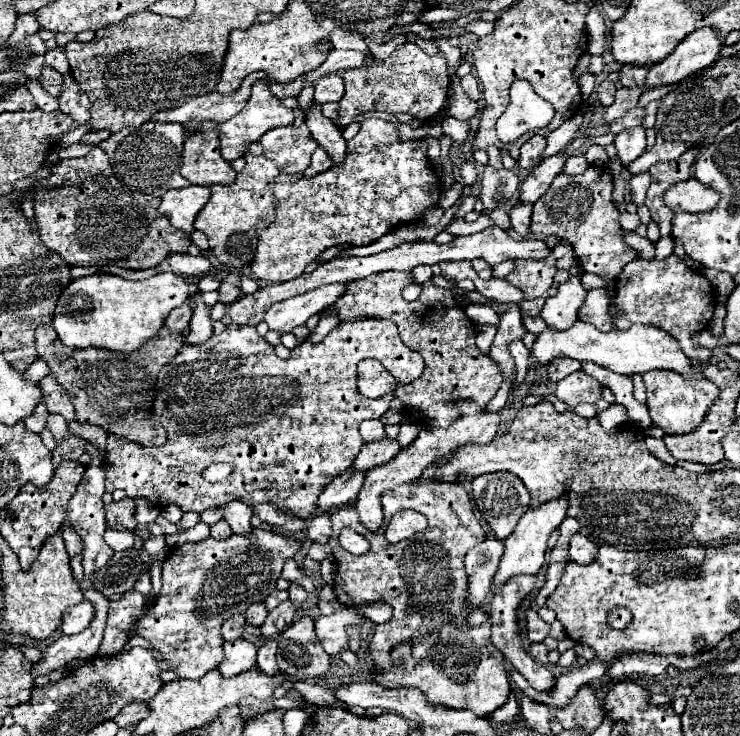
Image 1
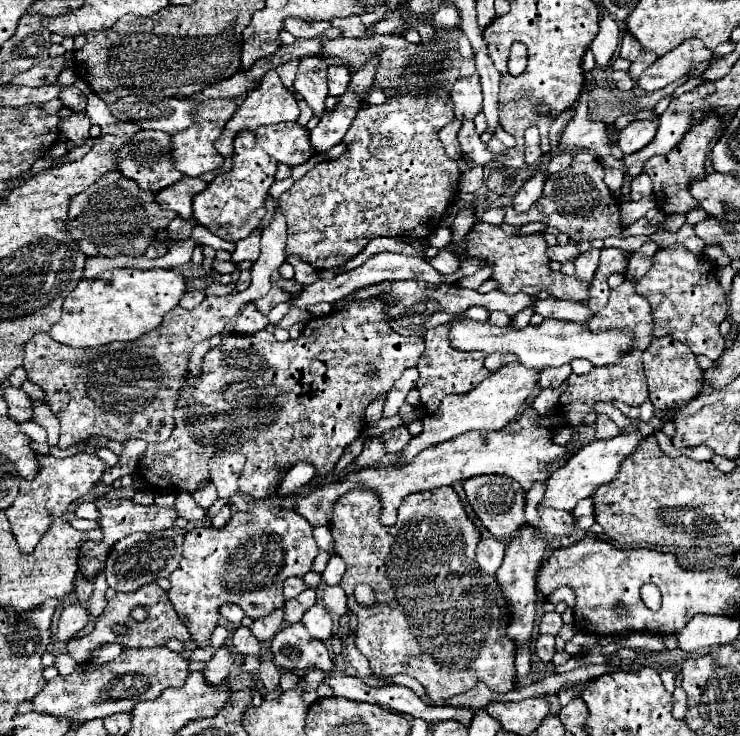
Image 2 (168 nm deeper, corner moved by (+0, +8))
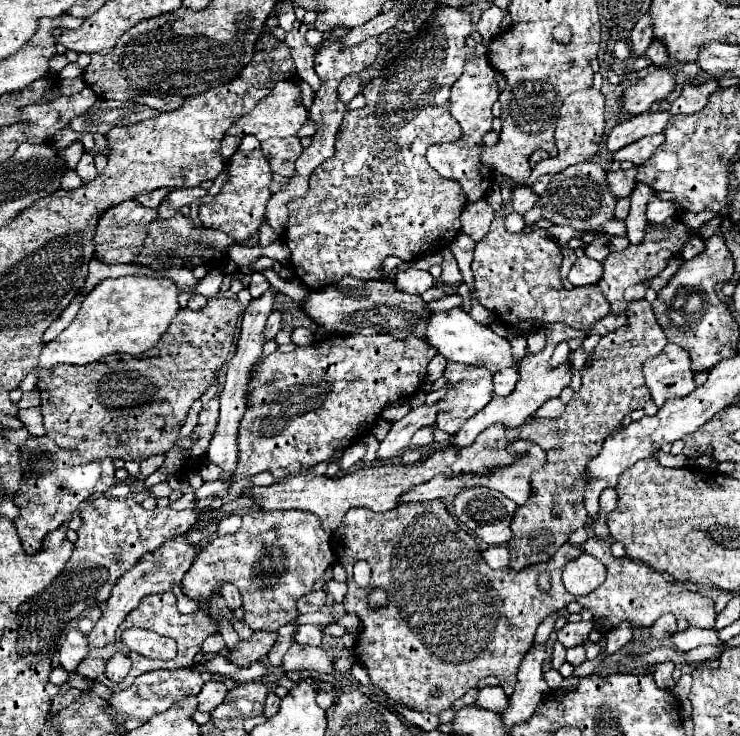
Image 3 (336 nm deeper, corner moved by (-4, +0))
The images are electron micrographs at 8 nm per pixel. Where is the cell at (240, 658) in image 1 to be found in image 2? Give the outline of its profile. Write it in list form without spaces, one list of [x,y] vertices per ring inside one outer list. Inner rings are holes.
[[[222,645],[222,647],[216,649],[214,657],[210,661],[206,661],[206,665],[204,665],[204,677],[212,685],[218,685],[218,683],[222,683],[228,677],[232,665],[234,665],[234,655],[230,653],[230,649],[226,645]]]

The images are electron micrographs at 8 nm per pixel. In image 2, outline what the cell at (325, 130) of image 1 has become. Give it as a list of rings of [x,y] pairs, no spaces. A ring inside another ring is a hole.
[[[302,57],[300,69],[294,81],[294,91],[298,91],[304,101],[312,107],[316,117],[326,113],[326,97],[328,97],[328,83],[326,83],[326,63],[320,57]]]

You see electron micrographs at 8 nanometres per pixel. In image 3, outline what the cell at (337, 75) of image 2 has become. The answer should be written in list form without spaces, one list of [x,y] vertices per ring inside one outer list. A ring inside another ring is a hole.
[[[348,75],[348,79],[344,79],[344,83],[340,83],[340,87],[338,87],[338,95],[344,105],[350,103],[360,91],[362,91],[360,75]]]

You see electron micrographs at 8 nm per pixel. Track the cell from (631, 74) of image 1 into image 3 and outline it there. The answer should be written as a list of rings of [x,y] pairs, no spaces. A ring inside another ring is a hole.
[[[644,15],[632,29],[630,33],[630,45],[632,45],[632,51],[634,55],[644,55],[648,45],[652,43],[652,17],[650,15]]]

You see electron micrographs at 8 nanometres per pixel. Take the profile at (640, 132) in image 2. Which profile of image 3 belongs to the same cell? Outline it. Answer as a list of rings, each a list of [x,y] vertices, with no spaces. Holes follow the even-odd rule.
[[[648,135],[644,139],[638,139],[636,143],[630,143],[628,147],[612,153],[612,159],[622,163],[622,161],[630,161],[634,165],[642,165],[644,161],[648,161],[652,157],[652,153],[664,143],[664,135]]]

